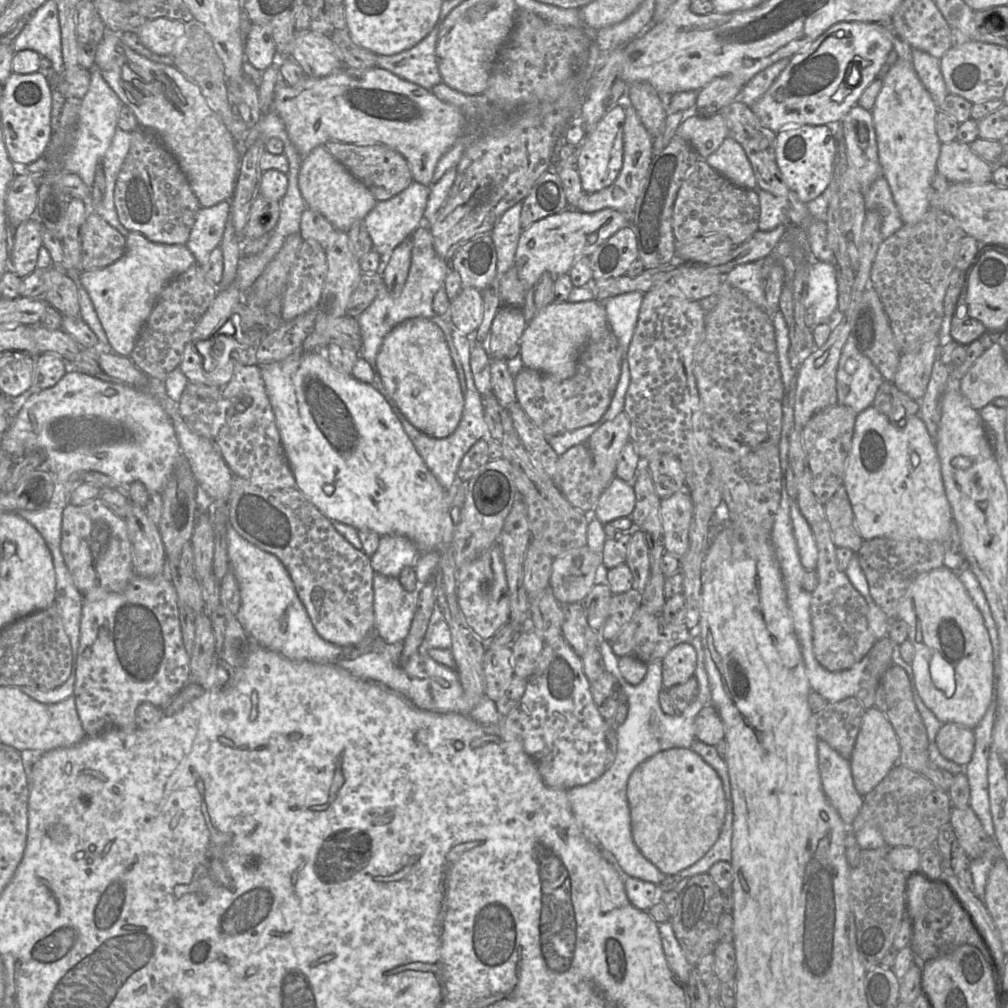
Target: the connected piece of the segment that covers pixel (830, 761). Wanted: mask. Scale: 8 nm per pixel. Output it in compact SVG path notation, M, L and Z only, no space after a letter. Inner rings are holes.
M818 740L817 753L824 793L849 828L863 804L863 797L854 787L850 759L844 759L822 740Z

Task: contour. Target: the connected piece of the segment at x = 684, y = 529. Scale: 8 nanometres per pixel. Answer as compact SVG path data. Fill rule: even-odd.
M686 486L661 500L660 515L665 552L672 554L679 560L689 548L689 529L692 514L691 493Z

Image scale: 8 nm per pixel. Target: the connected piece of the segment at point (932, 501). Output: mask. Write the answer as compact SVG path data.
M873 406L860 412L855 422L843 486L852 506L855 526L864 541L888 538L943 542L951 531L953 518L943 484L941 461L934 439L918 414L911 416L904 427L898 427Z

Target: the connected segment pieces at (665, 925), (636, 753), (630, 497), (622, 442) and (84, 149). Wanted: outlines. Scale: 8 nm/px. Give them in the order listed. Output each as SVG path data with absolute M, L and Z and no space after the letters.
M670 921L658 923L659 933L662 941L665 958L670 969L676 974L680 981L687 984L690 972L694 966L689 963L675 936Z
M693 635L690 643L697 655L695 678L698 682L698 695L696 699L682 712L674 716L666 715L660 708L659 694L663 689L662 660L647 664L647 672L637 685L629 684L622 676L618 659L607 641L601 641L601 652L605 671L611 673L617 680L622 695L628 703L628 714L624 723L617 727L617 753L611 767L601 777L583 785L566 791L567 798L573 814L582 828L594 836L602 848L611 843L608 841L615 837L621 844L631 843L631 815L627 800L627 783L632 772L640 764L655 754L671 748L690 748L696 741L694 721L699 711L712 704L711 689L705 669L704 649L700 635Z
M614 477L601 494L594 516L605 525L615 519L630 517L636 503L635 491L628 482Z
M625 412L602 424L588 439L595 467L615 473L624 446L629 442L630 421Z
M94 67L90 72L90 87L80 101L75 143L63 164L63 171L78 175L89 189L93 186L97 166L106 154L118 129L119 112L123 105L100 71Z

